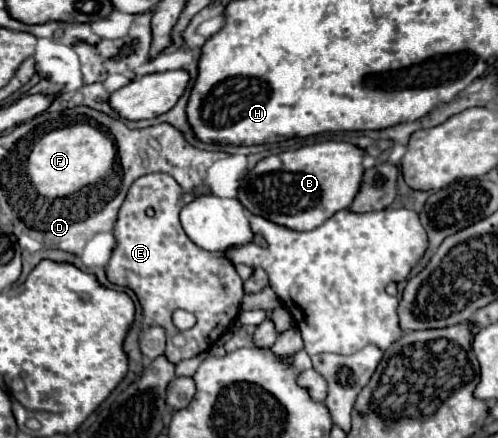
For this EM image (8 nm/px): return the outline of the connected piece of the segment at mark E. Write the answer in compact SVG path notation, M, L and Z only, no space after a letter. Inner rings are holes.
M149 173L135 179L113 225L117 245L105 267L107 279L113 285L129 287L137 295L141 303L141 329L163 325L167 333L165 357L171 363L205 353L221 335L225 335L239 317L245 293L233 263L219 251L199 249L183 231L179 213L193 199L195 195L183 191L167 173ZM179 307L197 317L195 327L183 331L183 347L173 345L173 335L181 331L173 325L171 313Z

